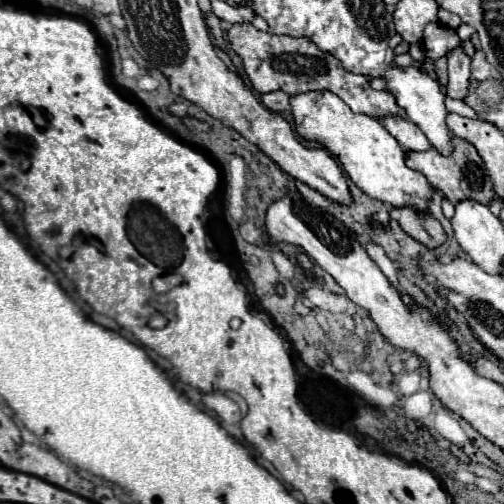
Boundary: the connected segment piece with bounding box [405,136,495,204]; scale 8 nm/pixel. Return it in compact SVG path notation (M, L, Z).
M453 136L453 152L449 156L443 156L441 152L437 152L435 148L429 148L425 152L407 152L405 154L405 164L417 172L421 172L427 182L433 186L433 190L441 192L447 200L451 200L453 204L457 204L461 198L473 198L477 202L489 204L495 196L493 192L493 184L491 178L483 166L481 156L477 154L475 146Z

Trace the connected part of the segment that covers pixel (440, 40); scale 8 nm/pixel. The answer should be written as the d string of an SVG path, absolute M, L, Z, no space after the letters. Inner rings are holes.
M433 22L433 24L427 24L425 30L431 30L431 46L423 44L421 50L423 50L423 56L425 56L425 68L427 70L433 70L433 62L441 56L445 56L449 50L453 50L455 46L461 44L457 32L453 28L447 28L439 22ZM429 48L431 48L431 56L429 56Z

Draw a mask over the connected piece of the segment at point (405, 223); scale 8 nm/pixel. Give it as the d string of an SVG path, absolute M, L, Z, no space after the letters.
M403 206L403 208L391 208L389 214L403 226L407 234L411 234L415 240L419 240L429 248L441 246L447 238L441 224L429 212L419 212L415 208Z

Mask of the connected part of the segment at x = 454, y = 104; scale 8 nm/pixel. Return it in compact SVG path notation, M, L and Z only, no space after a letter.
M445 98L445 108L449 110L449 112L455 112L455 114L459 114L459 116L467 116L467 118L479 118L477 116L477 112L473 110L473 108L469 108L463 100L453 100L453 98Z

